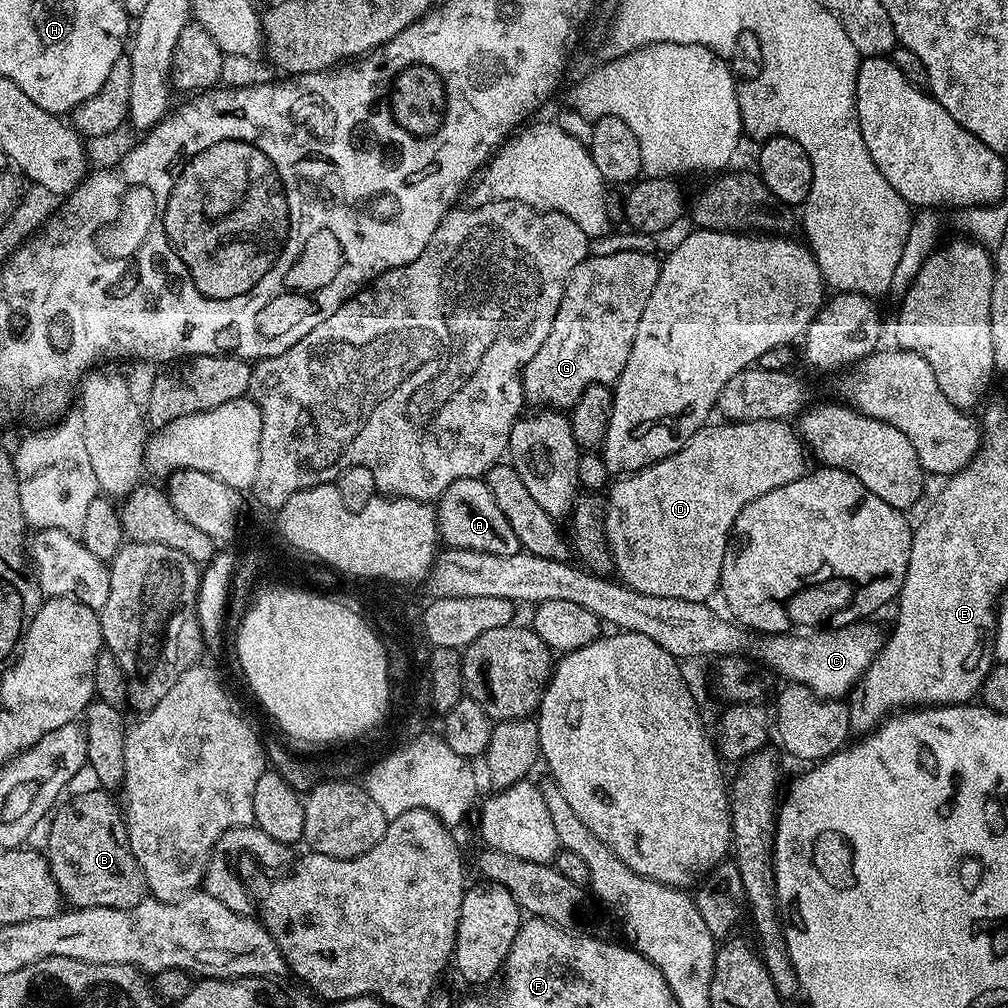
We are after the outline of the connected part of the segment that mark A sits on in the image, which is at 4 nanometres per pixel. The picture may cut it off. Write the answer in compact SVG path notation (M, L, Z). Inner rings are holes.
M483 479L454 482L438 501L438 526L449 549L485 552L491 556L512 556L521 551L510 522L498 508L495 496Z

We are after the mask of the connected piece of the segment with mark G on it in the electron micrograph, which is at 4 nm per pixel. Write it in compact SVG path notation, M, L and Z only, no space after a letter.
M608 252L605 256L589 255L587 260L576 267L572 277L568 279L564 297L558 306L550 338L546 338L542 350L538 350L522 376L524 394L531 403L533 400L540 404L536 406L551 405L556 410L568 410L578 402L586 386L615 385L630 358L634 334L638 334L638 321L642 319L642 310L646 310L646 302L650 302L650 294L654 294L660 265L661 261L655 260L648 252Z

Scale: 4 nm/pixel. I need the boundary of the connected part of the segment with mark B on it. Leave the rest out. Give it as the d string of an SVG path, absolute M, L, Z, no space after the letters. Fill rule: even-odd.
M95 790L96 792L84 792L81 796L73 798L69 804L61 803L55 809L54 815L51 817L52 825L48 828L48 849L46 855L48 864L52 867L52 877L56 880L56 885L60 888L61 897L65 901L68 900L73 909L77 908L137 908L141 902L146 899L146 885L144 883L144 875L138 866L138 862L134 858L134 854L130 850L130 842L128 841L128 831L124 825L124 813L121 805L111 800L109 793L104 790Z

